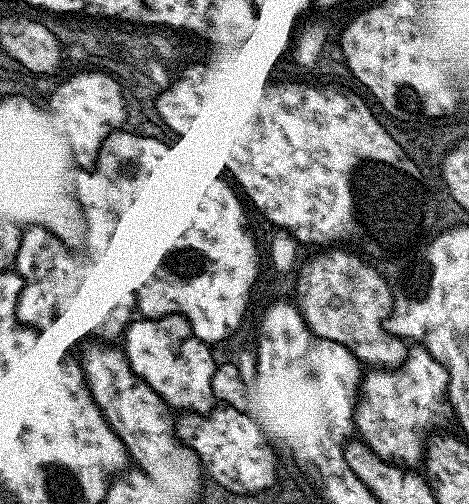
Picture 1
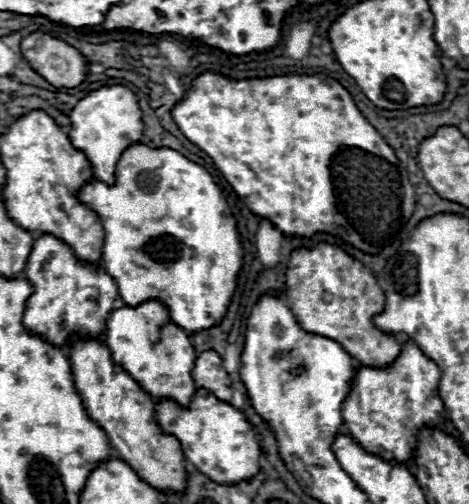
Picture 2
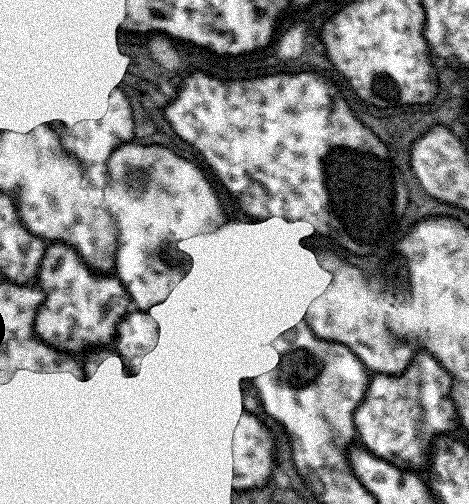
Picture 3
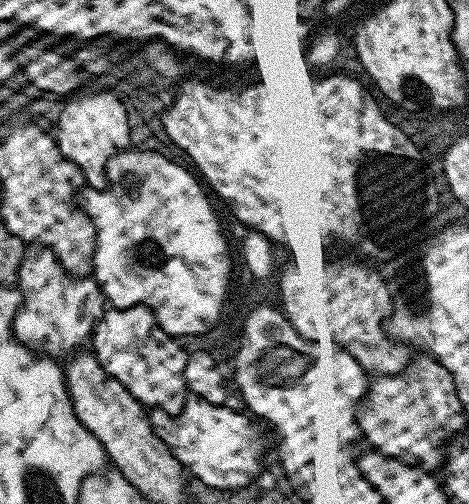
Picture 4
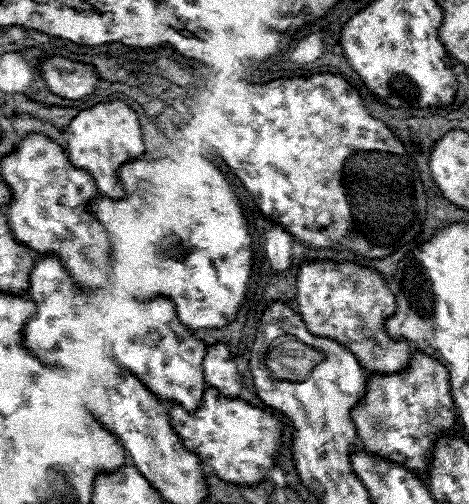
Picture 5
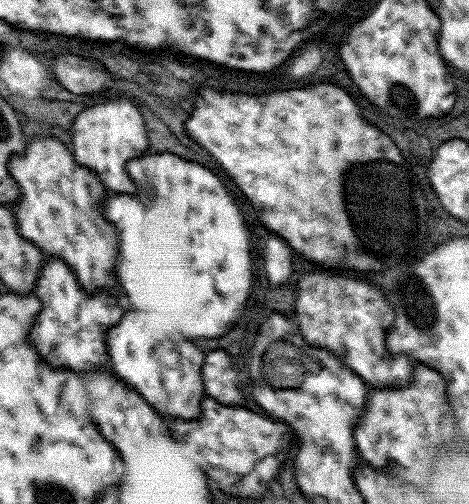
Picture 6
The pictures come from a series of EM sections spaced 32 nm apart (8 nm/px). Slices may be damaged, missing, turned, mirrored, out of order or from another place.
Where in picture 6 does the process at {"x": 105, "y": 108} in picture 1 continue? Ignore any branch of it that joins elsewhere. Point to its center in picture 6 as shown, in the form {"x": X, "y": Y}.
{"x": 105, "y": 138}

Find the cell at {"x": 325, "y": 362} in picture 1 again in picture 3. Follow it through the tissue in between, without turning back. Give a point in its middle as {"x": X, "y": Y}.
{"x": 319, "y": 417}

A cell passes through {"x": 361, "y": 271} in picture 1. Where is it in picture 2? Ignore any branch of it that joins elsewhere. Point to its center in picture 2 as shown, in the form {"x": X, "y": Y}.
{"x": 356, "y": 297}

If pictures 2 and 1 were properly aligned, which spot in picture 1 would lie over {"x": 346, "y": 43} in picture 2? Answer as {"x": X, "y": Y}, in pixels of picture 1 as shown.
{"x": 358, "y": 51}

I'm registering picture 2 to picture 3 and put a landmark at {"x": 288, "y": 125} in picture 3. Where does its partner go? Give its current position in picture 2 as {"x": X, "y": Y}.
{"x": 298, "y": 128}

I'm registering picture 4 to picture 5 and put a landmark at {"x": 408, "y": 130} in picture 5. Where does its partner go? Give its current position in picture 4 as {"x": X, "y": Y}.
{"x": 424, "y": 135}

